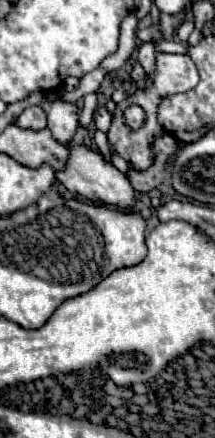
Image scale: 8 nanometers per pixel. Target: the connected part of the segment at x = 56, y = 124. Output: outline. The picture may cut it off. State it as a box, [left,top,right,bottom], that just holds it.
[48,90,78,144]

